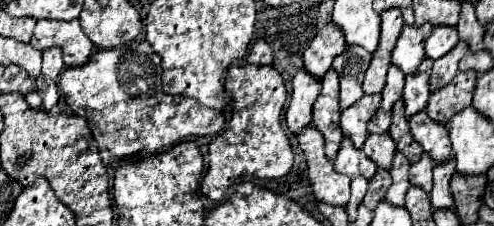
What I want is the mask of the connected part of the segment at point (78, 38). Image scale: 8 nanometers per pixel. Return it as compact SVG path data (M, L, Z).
M37 20L31 44L37 50L47 50L47 48L61 48L63 50L63 62L65 66L83 66L87 64L93 44L91 40L83 34L79 20L73 22L57 22L57 20Z

